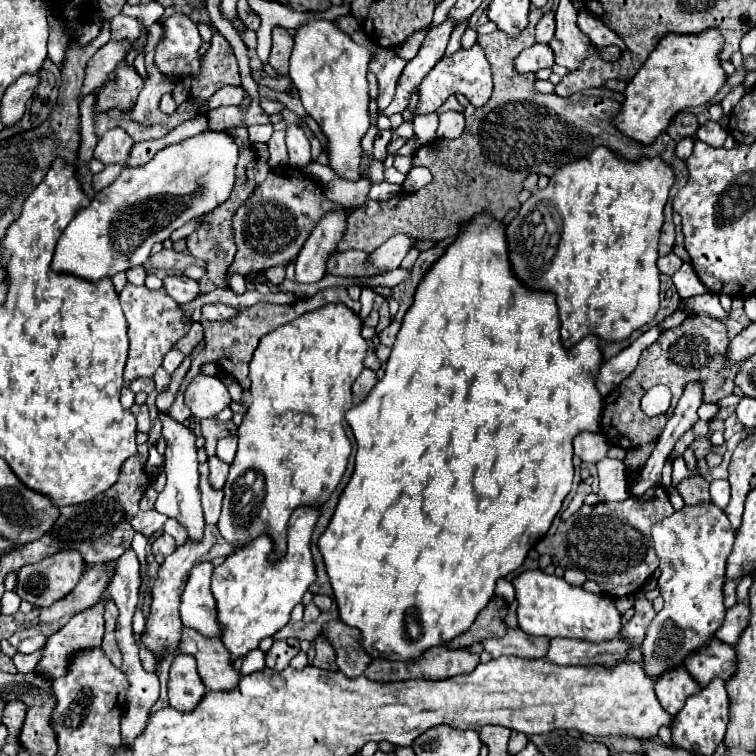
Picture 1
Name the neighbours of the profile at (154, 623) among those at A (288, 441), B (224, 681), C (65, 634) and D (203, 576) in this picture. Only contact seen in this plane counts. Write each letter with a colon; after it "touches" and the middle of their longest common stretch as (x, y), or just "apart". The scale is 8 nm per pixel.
A: touches (223, 538)
B: touches (179, 638)
C: apart
D: touches (184, 587)

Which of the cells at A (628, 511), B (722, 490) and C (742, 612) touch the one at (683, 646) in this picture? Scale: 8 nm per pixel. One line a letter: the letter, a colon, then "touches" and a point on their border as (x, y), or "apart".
A: touches (652, 539)
B: touches (717, 506)
C: touches (722, 623)

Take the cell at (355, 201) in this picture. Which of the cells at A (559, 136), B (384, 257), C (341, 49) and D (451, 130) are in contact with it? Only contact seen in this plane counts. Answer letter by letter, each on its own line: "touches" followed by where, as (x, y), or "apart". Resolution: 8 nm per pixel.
A: touches (359, 208)
B: apart
C: touches (351, 181)
D: apart

